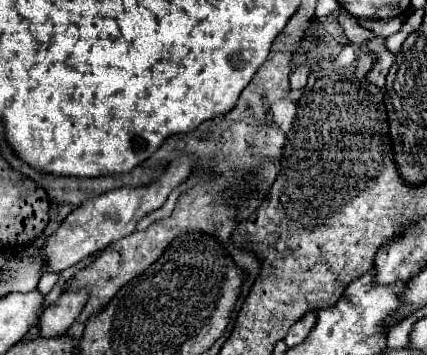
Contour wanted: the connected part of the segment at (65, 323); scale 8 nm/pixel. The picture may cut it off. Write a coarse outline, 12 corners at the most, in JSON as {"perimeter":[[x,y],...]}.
{"perimeter":[[65,292],[47,306],[41,338],[63,336],[87,302],[87,292]]}

